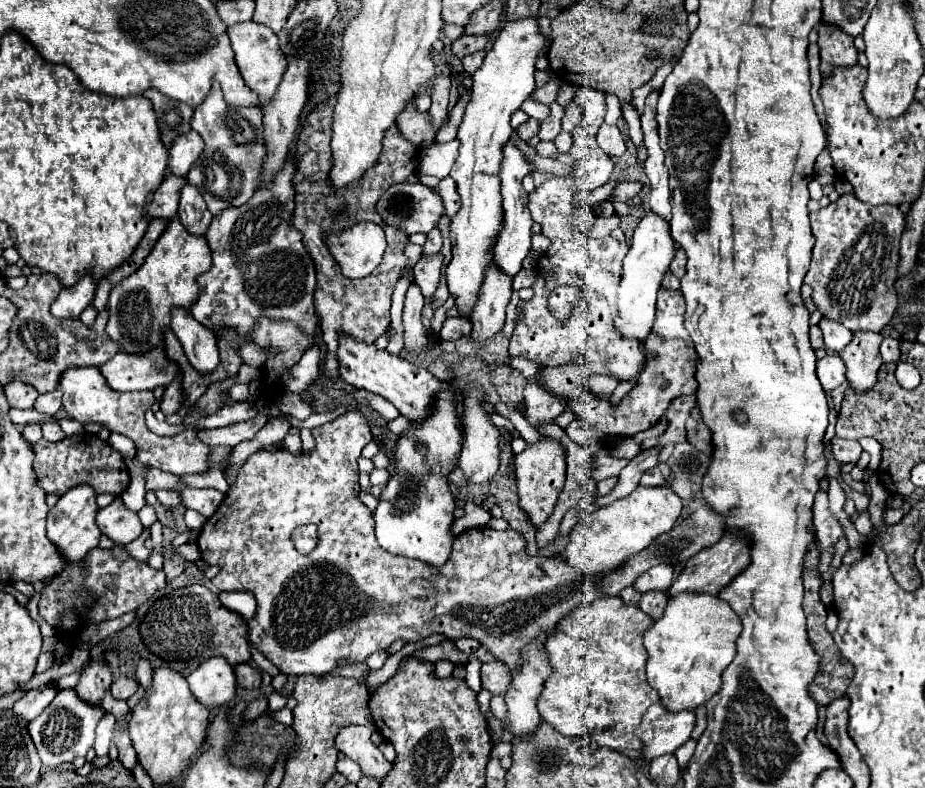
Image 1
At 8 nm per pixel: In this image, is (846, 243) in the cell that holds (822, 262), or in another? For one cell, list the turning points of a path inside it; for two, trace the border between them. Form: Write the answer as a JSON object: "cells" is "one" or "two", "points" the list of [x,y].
{"cells":"one","points":[[833,256]]}

